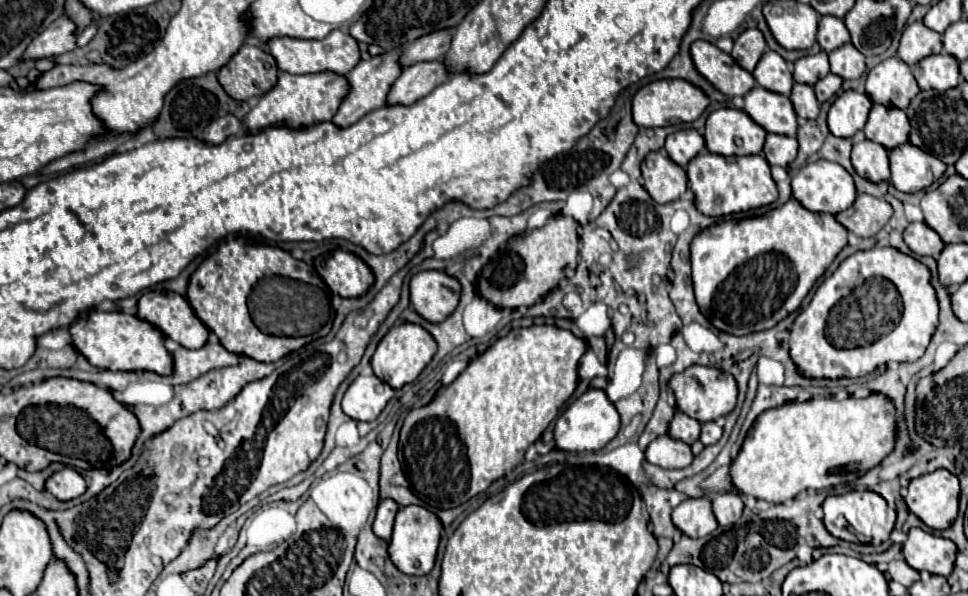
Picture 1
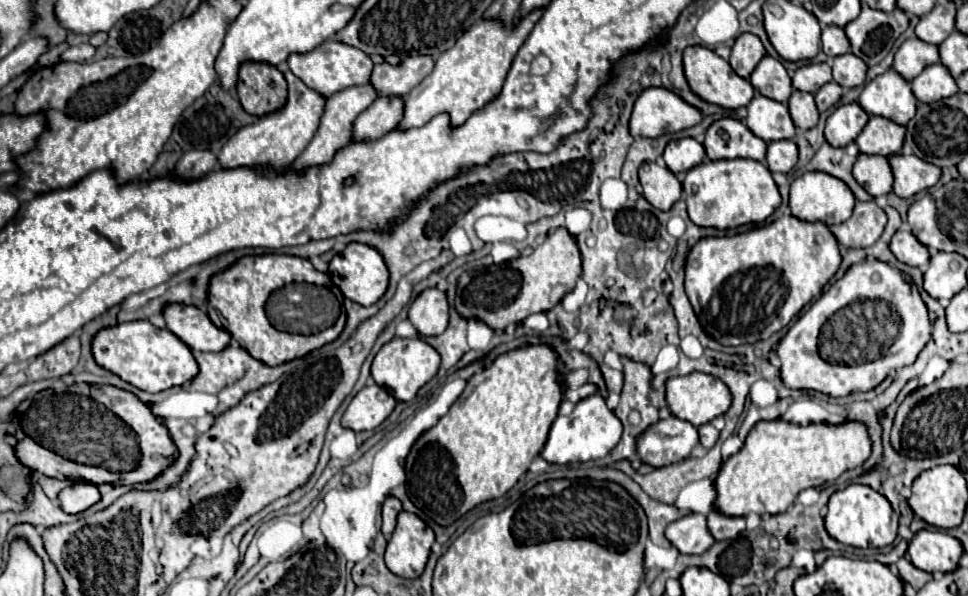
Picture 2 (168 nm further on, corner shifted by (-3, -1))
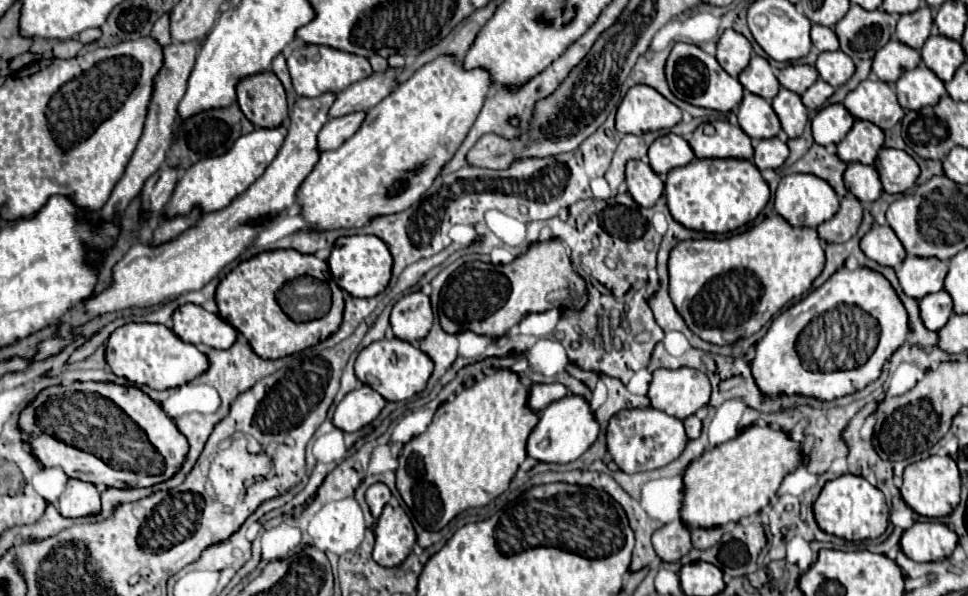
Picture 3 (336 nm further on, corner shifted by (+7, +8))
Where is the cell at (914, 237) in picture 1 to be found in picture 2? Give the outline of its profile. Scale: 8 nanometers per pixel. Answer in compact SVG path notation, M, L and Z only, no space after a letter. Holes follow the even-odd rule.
M899 229L893 235L893 239L891 239L891 251L903 263L915 265L915 267L919 267L923 271L929 267L929 259L931 259L929 249L909 229Z

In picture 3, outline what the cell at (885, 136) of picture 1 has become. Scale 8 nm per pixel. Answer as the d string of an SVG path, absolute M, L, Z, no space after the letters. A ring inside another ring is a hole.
M855 122L843 142L837 144L837 156L845 164L873 164L883 146L883 130L871 122Z

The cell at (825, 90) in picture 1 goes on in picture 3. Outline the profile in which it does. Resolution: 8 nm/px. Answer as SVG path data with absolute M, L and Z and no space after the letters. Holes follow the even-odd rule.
M817 80L817 82L801 96L801 100L803 100L803 104L805 104L807 110L819 110L819 108L825 106L825 102L831 98L831 94L833 94L833 88L831 88L827 82Z

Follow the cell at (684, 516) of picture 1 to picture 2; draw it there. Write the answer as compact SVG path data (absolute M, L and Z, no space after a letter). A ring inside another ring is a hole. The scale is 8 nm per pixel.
M701 513L685 515L673 523L667 525L665 537L681 551L681 553L693 553L699 555L707 551L715 539L707 527L707 517Z

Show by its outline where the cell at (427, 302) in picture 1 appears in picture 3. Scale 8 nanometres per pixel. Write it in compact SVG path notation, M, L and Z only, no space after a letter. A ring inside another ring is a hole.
M423 292L403 296L391 310L391 330L403 342L423 340L433 324L431 302Z

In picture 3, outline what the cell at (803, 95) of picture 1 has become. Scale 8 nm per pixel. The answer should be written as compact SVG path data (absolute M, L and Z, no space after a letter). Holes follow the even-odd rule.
M781 88L773 98L773 110L781 120L781 128L789 138L799 138L807 124L807 108L803 106L799 94Z

